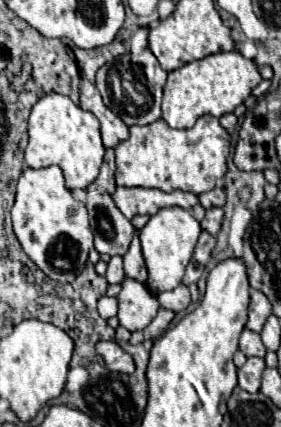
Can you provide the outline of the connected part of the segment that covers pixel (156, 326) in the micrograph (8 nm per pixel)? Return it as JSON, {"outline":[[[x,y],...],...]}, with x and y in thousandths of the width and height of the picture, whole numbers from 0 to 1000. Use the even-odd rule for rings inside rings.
{"outline":[[[569,721],[562,735],[555,735],[555,745],[527,759],[527,768],[512,768],[512,792],[541,792],[541,796],[548,796],[548,792],[577,787],[577,782],[598,773],[612,745],[619,745],[619,731],[612,731],[612,726]]]}

